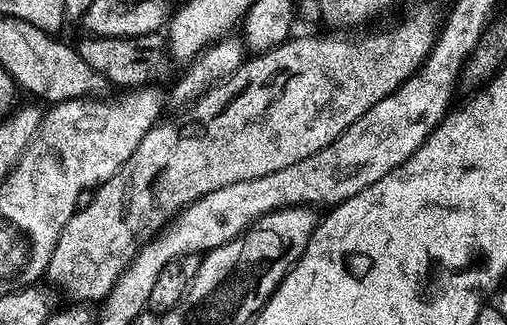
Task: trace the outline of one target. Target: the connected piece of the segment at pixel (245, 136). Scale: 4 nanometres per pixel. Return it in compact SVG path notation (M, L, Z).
M413 16L410 20L395 25L390 32L379 32L374 37L367 37L366 40L340 40L337 36L296 36L294 35L284 44L280 44L278 48L273 48L269 52L250 55L241 63L239 70L235 70L235 74L231 74L219 84L214 84L208 92L203 93L188 107L178 111L181 113L174 120L165 118L154 124L147 134L143 134L143 142L139 142L139 146L135 146L135 154L131 154L131 158L127 158L127 162L123 162L120 170L111 178L107 178L107 182L97 185L95 191L88 197L89 204L87 200L78 207L67 222L67 226L63 226L63 234L59 234L59 242L55 242L55 250L51 254L47 273L47 280L50 280L69 299L69 302L104 301L106 294L112 290L125 267L137 257L137 251L141 245L152 240L186 204L194 204L199 198L211 194L211 190L231 186L231 182L263 178L263 174L275 174L275 170L287 170L287 166L295 166L295 162L303 162L303 158L311 158L311 154L315 154L331 142L335 142L335 138L339 138L339 134L348 130L356 120L363 118L363 114L367 114L367 110L371 110L371 106L375 106L375 102L396 92L398 86L404 80L409 79L425 63L435 43L435 24L433 28L432 22L427 17Z

